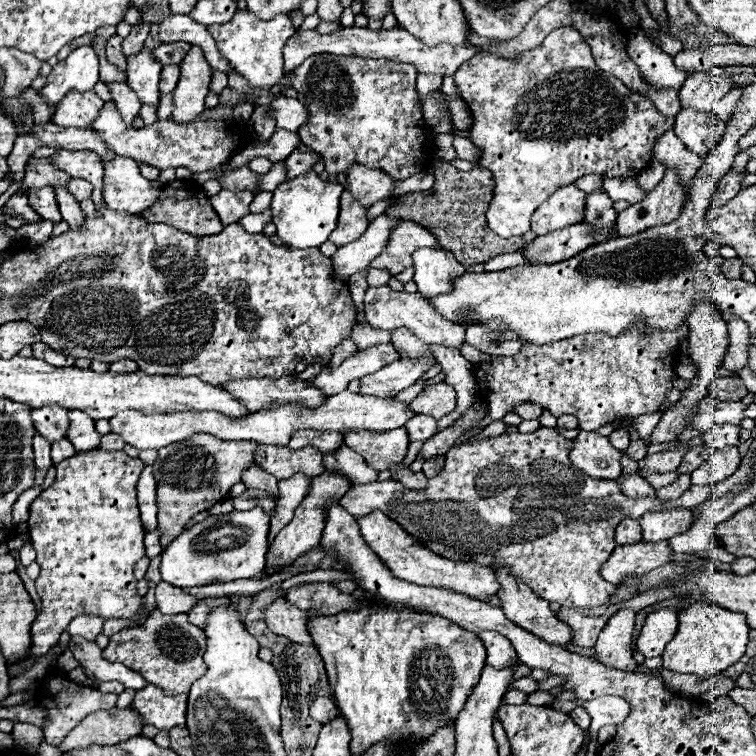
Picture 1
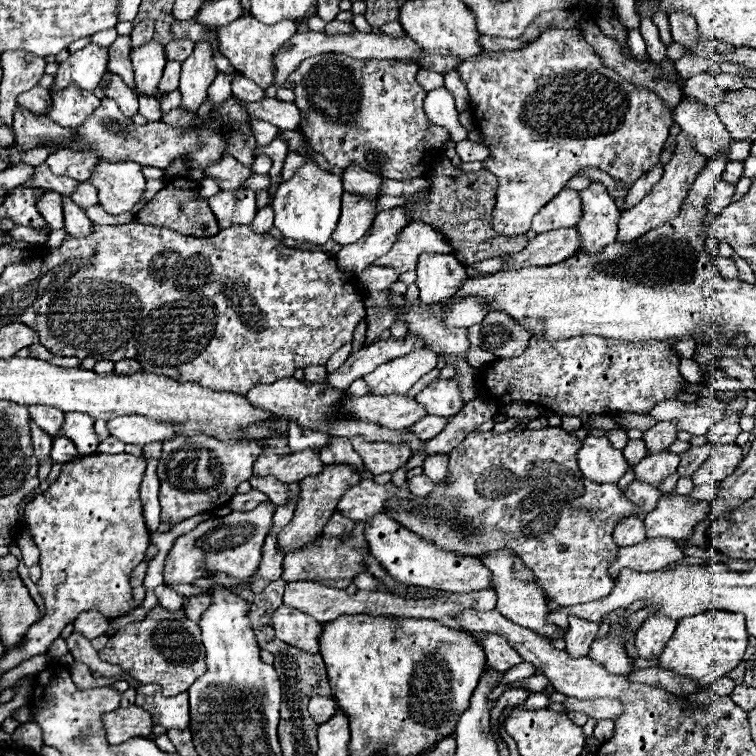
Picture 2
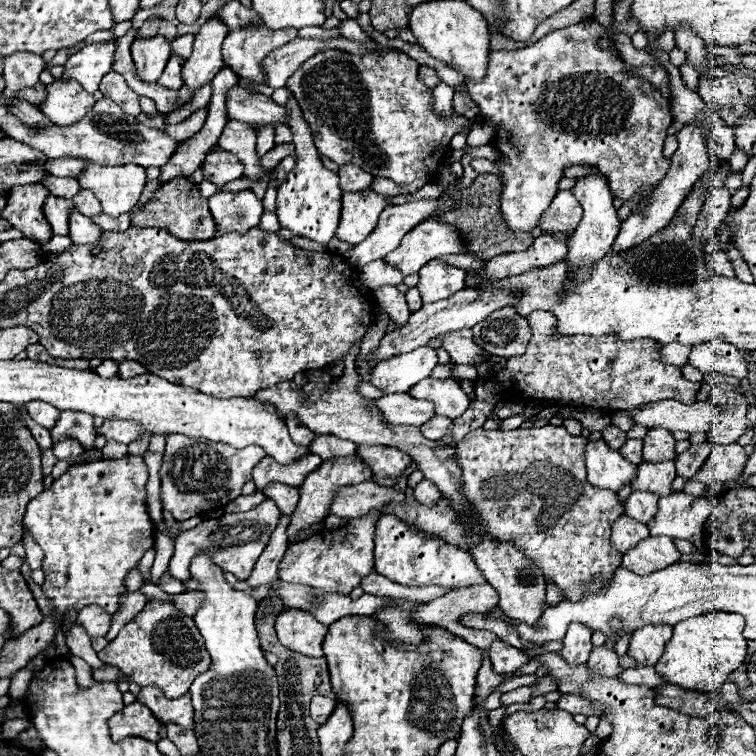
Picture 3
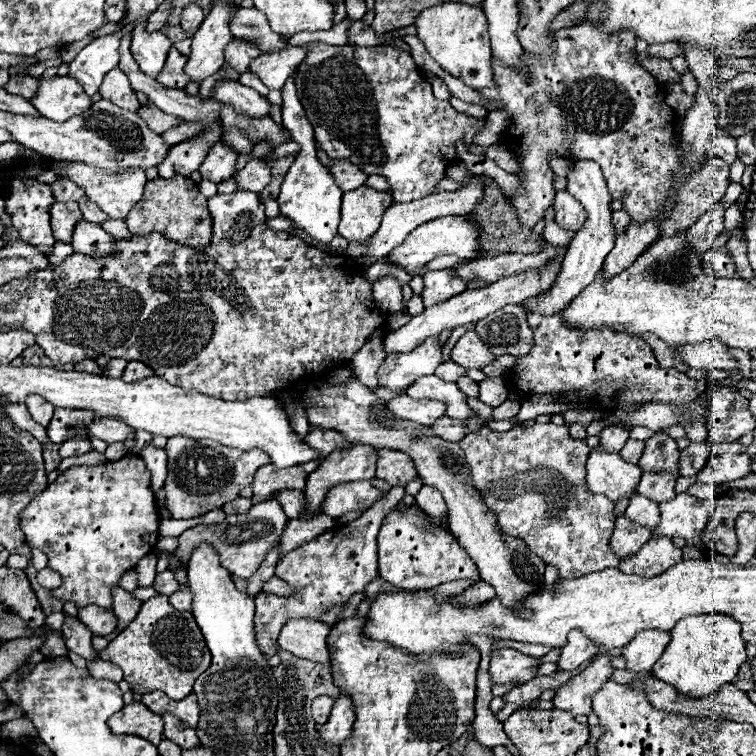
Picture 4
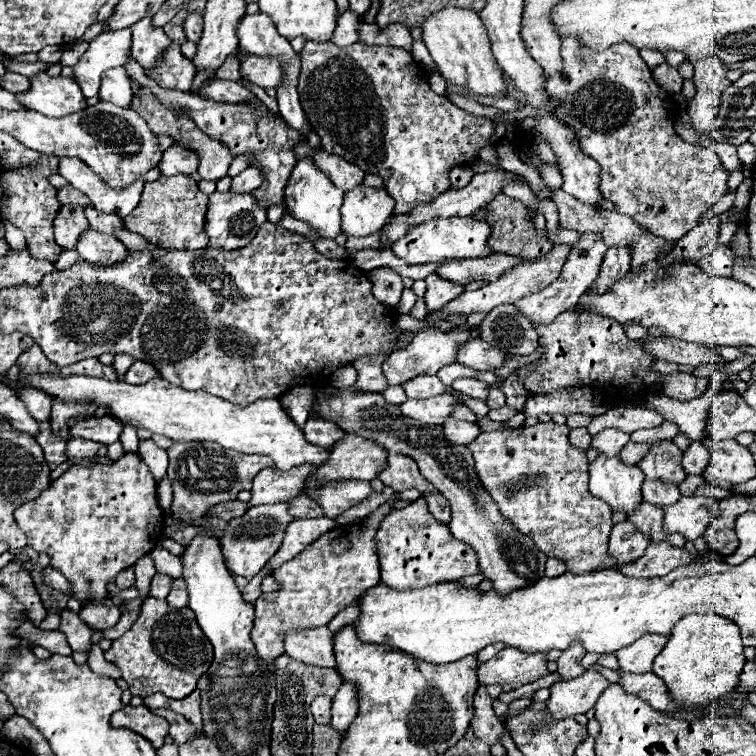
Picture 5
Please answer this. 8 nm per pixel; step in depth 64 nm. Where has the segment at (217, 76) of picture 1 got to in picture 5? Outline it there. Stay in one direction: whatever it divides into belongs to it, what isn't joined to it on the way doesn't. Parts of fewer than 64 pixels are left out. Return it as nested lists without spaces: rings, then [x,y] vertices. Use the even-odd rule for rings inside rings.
[[[172,146],[164,150],[162,160],[158,164],[162,176],[176,176],[176,174],[192,174],[198,168],[198,154]]]

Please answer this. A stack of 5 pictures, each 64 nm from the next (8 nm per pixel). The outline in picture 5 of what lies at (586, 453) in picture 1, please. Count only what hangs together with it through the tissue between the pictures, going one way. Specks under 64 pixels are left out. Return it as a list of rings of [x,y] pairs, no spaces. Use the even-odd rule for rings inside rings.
[[[596,456],[590,466],[590,492],[606,500],[612,512],[636,512],[642,500],[644,474],[638,466],[626,466],[618,458]]]

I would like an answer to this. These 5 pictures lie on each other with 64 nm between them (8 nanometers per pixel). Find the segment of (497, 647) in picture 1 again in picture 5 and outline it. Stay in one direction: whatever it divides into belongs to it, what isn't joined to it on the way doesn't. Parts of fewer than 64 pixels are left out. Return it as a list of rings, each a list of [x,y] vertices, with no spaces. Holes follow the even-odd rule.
[[[514,648],[500,650],[494,658],[478,666],[478,680],[482,684],[496,684],[502,692],[512,692],[522,684],[530,684],[548,676],[546,654],[526,656]]]

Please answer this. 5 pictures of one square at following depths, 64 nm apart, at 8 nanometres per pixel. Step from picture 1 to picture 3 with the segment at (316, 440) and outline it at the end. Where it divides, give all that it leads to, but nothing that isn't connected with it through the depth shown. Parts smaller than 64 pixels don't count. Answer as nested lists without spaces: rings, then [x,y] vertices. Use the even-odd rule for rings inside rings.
[[[288,416],[286,418],[286,424],[288,424],[288,430],[290,430],[290,436],[296,444],[300,446],[308,446],[312,440],[314,440],[314,432],[310,432],[306,426],[302,426],[300,420],[296,420],[296,416]]]

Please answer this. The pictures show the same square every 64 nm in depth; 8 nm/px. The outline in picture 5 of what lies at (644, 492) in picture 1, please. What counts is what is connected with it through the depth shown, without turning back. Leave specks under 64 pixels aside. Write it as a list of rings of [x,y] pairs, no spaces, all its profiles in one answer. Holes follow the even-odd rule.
[[[642,502],[640,508],[638,508],[628,520],[648,538],[650,544],[666,542],[666,544],[670,544],[670,546],[682,548],[684,542],[686,542],[686,538],[684,538],[682,534],[678,534],[678,532],[674,532],[674,534],[664,532],[664,528],[662,528],[662,526],[664,526],[664,524],[662,524],[664,512],[658,510],[656,506],[652,506],[652,504],[644,504],[644,502]]]

